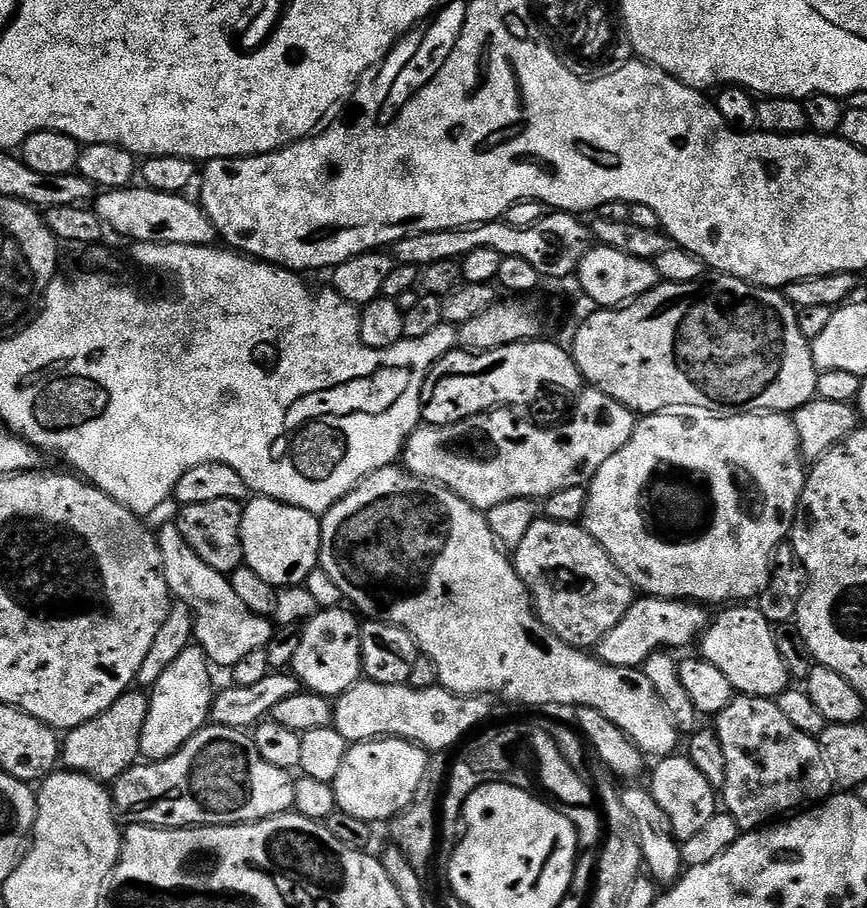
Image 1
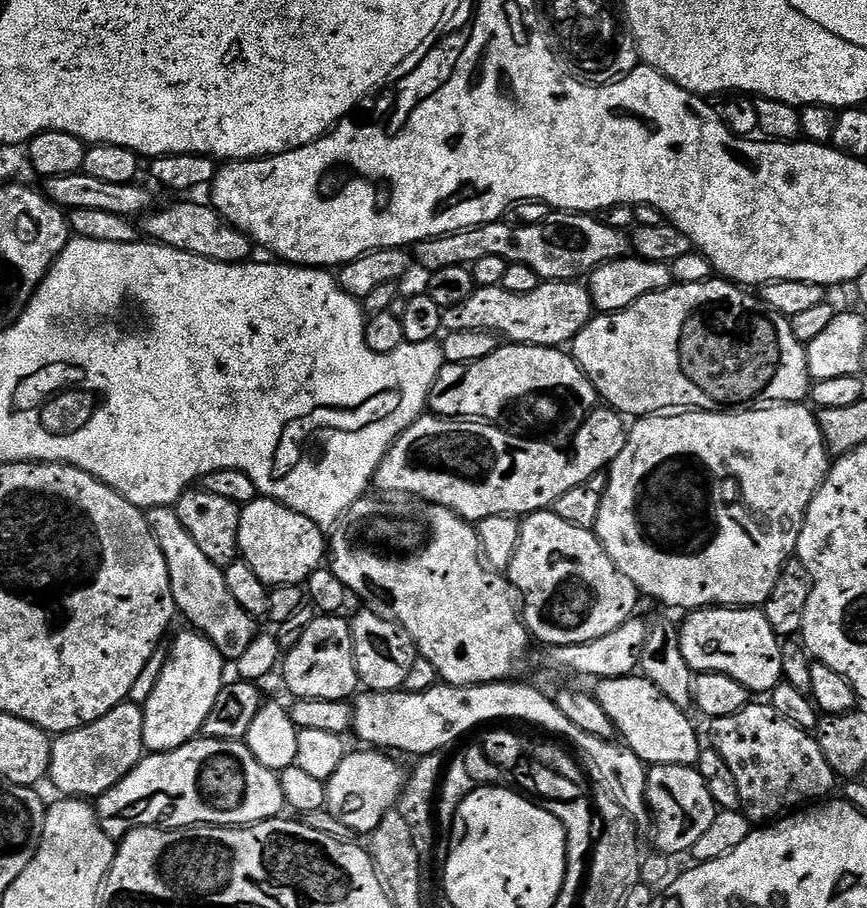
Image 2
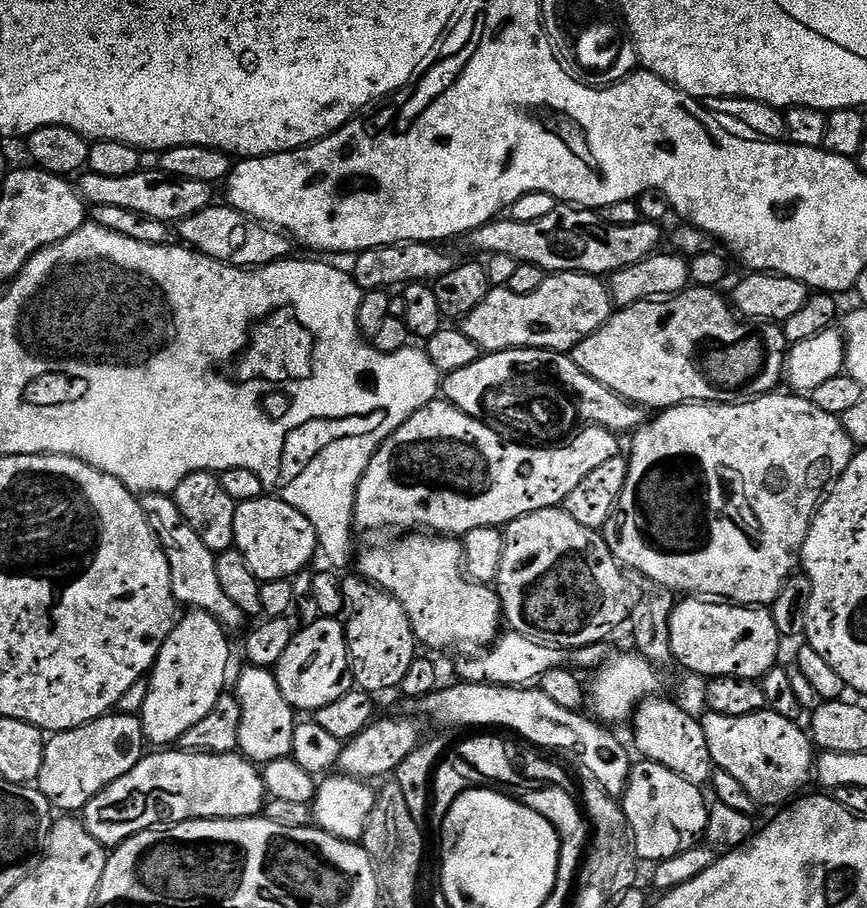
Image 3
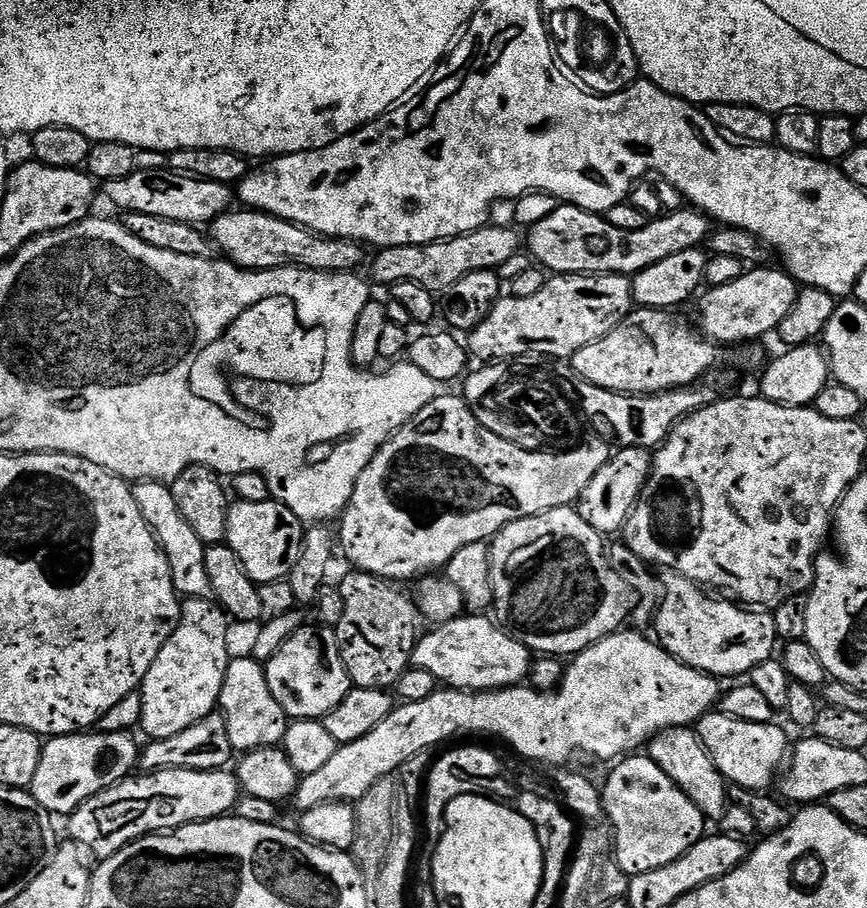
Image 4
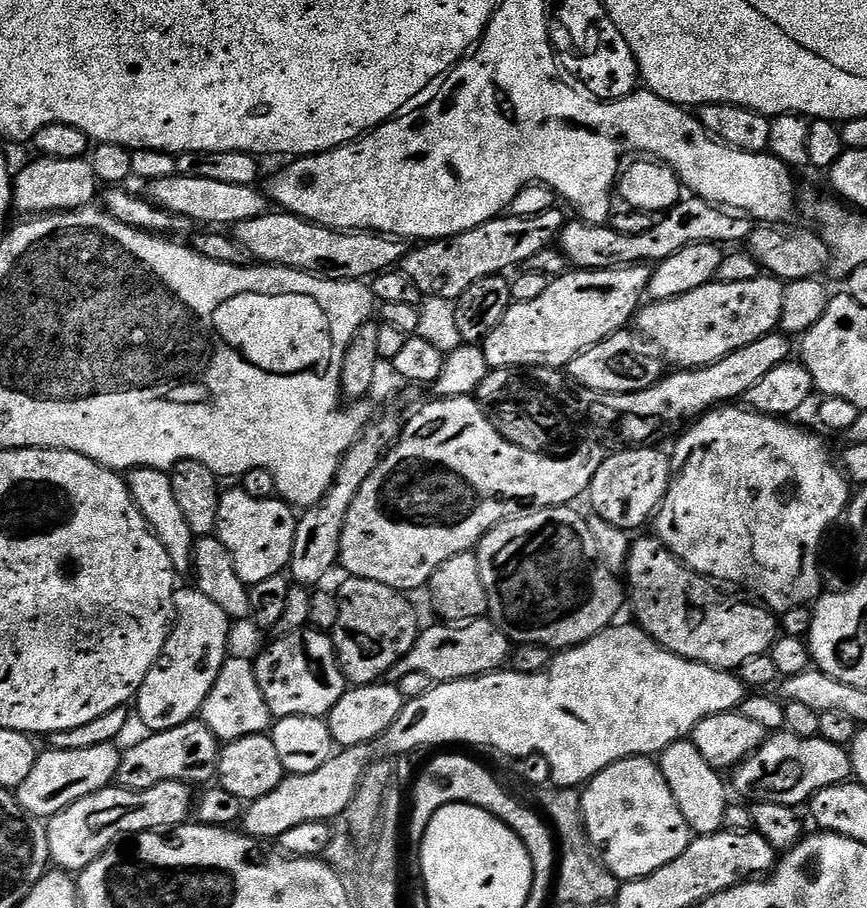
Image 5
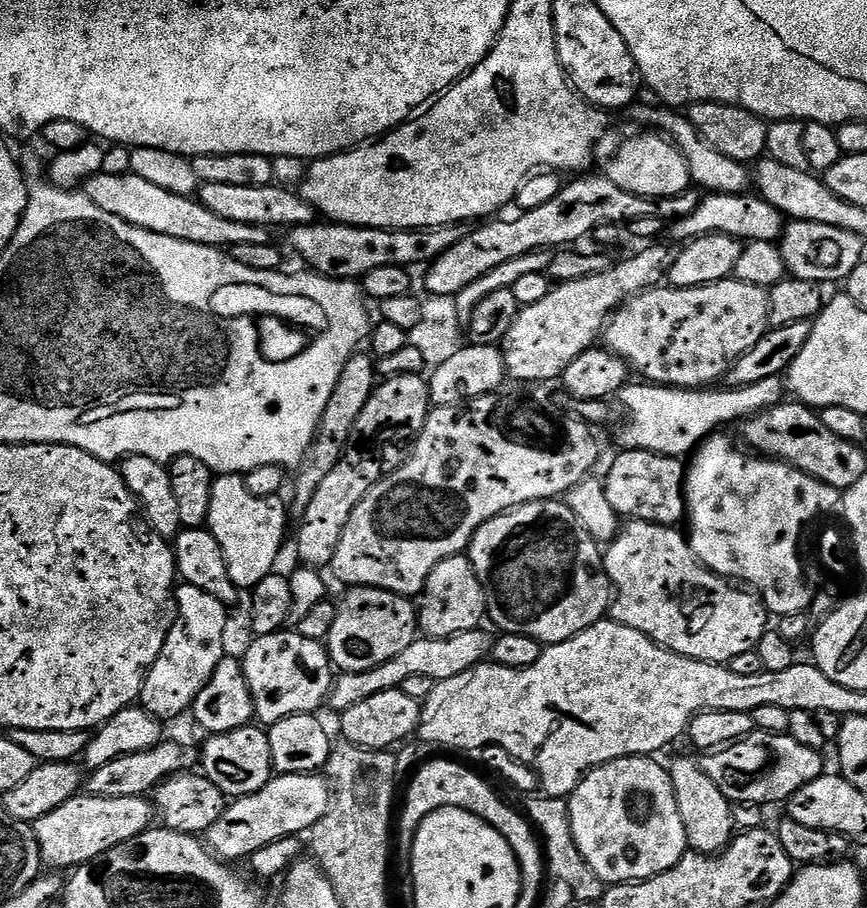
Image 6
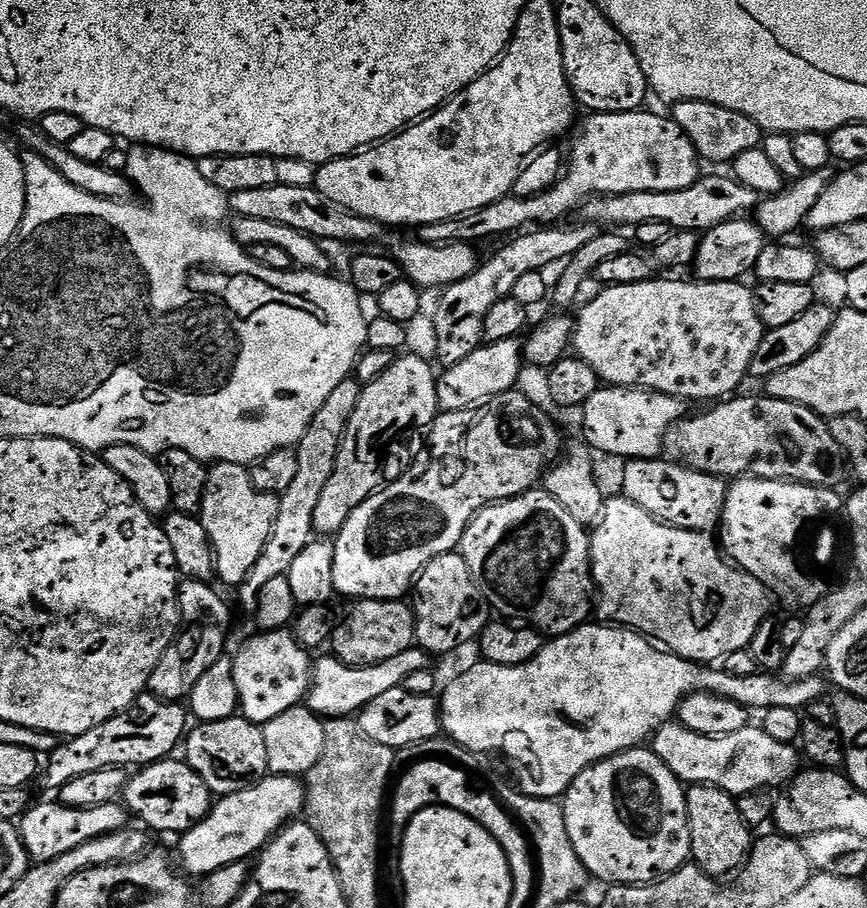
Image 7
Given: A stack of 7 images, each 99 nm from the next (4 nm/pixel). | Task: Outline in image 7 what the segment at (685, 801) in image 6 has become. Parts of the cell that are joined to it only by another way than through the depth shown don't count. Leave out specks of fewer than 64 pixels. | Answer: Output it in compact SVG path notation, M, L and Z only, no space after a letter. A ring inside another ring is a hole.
M693 784L687 789L686 795L688 797L688 821L690 822L690 842L692 843L691 859L701 868L704 872L708 872L714 877L724 878L729 874L735 873L737 870L743 868L744 861L747 860L749 852L752 850L754 843L753 833L750 831L748 823L742 818L742 814L738 814L738 806L736 805L736 797L728 792L723 792L721 788L715 788L713 784Z

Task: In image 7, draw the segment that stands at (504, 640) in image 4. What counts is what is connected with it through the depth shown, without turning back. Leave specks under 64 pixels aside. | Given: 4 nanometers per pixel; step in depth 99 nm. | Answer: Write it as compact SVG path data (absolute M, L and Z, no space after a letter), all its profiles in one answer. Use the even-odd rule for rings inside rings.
M419 646L402 650L395 658L386 658L386 662L378 662L370 666L350 666L343 664L334 654L327 654L312 665L312 685L308 688L306 706L321 718L352 718L362 711L374 698L386 694L386 690L401 687L410 674L418 670L432 668L433 657Z

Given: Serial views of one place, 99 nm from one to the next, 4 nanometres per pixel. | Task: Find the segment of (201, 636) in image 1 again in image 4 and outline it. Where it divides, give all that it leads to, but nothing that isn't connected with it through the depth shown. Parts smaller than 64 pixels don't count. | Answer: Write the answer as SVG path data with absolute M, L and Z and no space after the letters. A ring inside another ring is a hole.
M141 480L131 485L134 502L138 502L138 510L142 510L142 518L152 527L156 541L170 562L170 574L177 593L184 598L208 598L212 596L210 577L206 574L206 545L190 530L186 518L178 511L174 503L174 494L167 483L159 480Z

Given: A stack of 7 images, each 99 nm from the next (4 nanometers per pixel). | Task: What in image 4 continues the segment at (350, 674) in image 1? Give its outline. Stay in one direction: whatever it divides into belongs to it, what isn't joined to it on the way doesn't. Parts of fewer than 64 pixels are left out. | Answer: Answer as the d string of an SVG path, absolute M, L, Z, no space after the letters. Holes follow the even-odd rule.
M301 626L284 643L282 650L264 664L270 694L274 694L278 706L282 706L292 720L320 720L334 710L334 706L338 706L350 691L348 671L340 657L335 631L328 626L315 627Z

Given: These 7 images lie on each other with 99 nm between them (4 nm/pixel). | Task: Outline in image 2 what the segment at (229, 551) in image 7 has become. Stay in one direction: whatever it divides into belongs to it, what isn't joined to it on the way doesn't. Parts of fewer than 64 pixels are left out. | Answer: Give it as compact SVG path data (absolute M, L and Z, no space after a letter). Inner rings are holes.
M257 498L250 503L243 505L240 509L240 529L238 530L240 539L240 556L262 578L262 582L269 586L279 586L281 584L303 585L307 581L308 575L321 567L326 560L326 532L319 528L310 518L290 510L285 504L280 504L277 500L267 498Z

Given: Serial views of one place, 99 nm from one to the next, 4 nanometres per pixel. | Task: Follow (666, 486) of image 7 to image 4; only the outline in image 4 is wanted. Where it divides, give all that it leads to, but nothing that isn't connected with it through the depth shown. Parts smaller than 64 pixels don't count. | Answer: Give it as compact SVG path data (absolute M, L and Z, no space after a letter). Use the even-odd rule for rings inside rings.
M622 448L613 451L606 466L602 466L602 470L598 470L594 478L590 478L586 490L582 490L578 501L582 522L599 532L601 537L609 538L615 532L617 535L628 523L628 516L640 501L642 490L652 472L652 457L653 453L647 448Z

